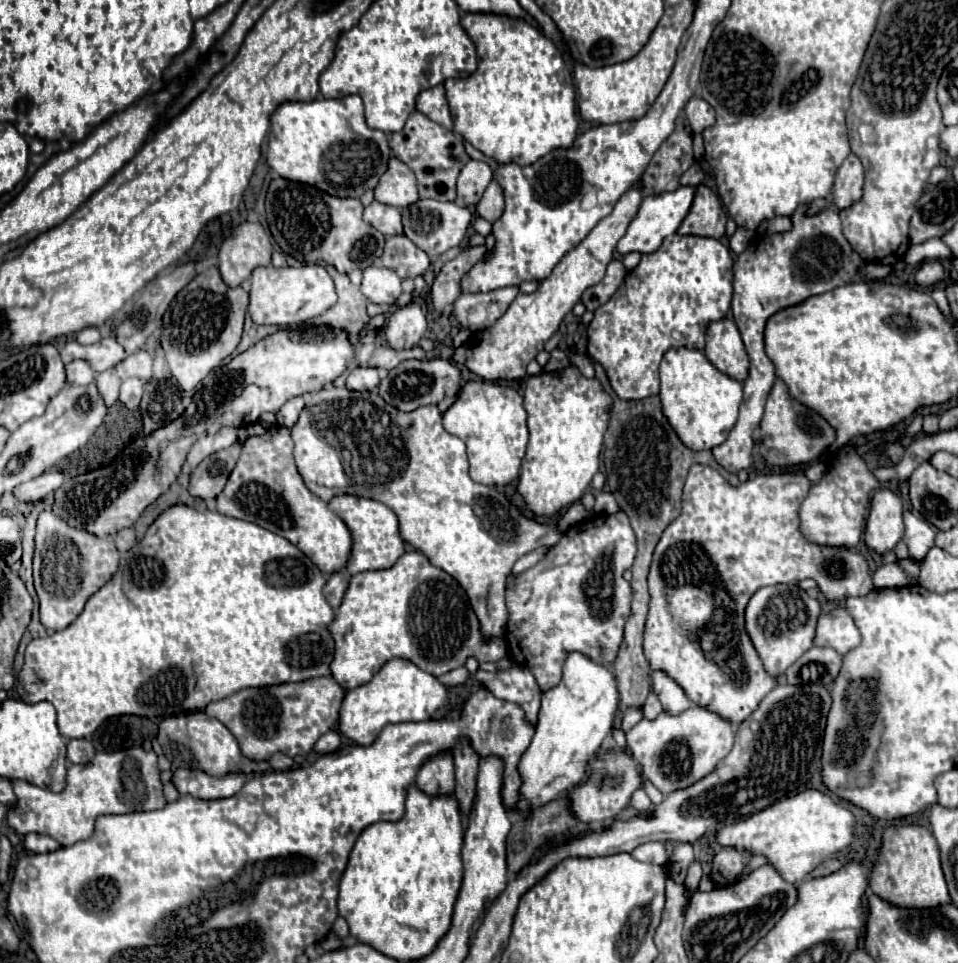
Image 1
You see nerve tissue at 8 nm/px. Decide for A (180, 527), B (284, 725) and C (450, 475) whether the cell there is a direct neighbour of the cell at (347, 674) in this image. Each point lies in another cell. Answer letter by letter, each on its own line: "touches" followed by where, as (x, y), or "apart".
A: touches (332, 640)
B: touches (337, 682)
C: touches (461, 587)

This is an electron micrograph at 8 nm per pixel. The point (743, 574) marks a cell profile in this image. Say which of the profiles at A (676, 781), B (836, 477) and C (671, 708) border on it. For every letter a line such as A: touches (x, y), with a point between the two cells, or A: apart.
A: touches (716, 714)
B: touches (807, 538)
C: touches (677, 683)

